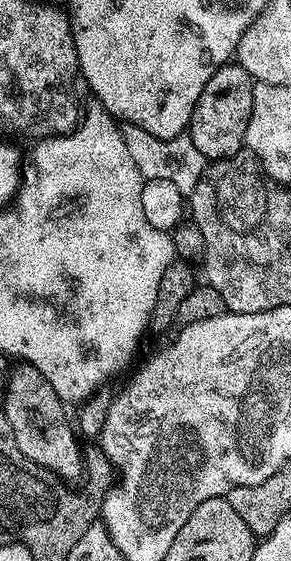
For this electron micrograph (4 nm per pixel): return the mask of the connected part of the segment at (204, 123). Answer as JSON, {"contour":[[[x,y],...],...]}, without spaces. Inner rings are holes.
{"contour":[[[239,64],[220,66],[206,80],[202,88],[202,96],[198,96],[198,104],[192,113],[192,123],[187,133],[194,140],[194,148],[202,152],[205,160],[229,158],[245,149],[246,128],[250,124],[250,112],[254,104],[252,77]]]}

